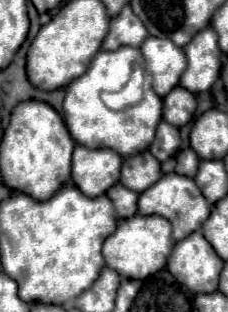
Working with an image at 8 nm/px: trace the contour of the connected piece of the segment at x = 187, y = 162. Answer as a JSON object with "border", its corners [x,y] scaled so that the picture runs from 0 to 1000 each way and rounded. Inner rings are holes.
{"border":[[[803,478],[776,497],[776,535],[768,554],[785,561],[820,561],[820,567],[855,567],[864,554],[864,529],[873,529],[873,503],[846,478]]]}

